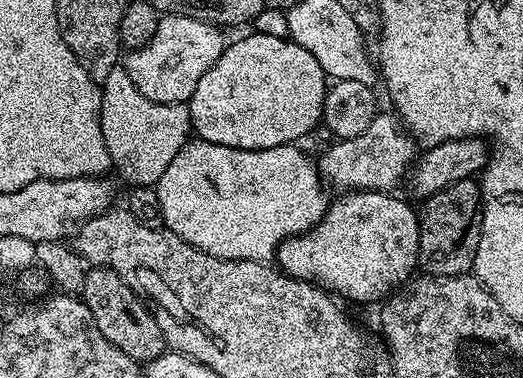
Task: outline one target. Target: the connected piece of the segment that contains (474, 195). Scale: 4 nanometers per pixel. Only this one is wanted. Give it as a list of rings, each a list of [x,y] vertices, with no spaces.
[[[475,179],[459,180],[443,188],[438,194],[427,197],[423,201],[424,209],[419,209],[420,218],[420,259],[423,271],[430,276],[462,276],[474,269],[474,258],[478,250],[478,238],[484,210],[480,185]]]

